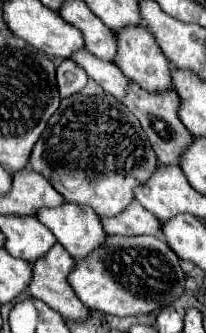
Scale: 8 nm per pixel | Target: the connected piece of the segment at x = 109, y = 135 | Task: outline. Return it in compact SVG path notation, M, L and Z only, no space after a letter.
M109 94L63 98L29 162L67 202L87 204L103 218L119 216L135 200L135 188L157 170L155 150L139 120L121 100Z

